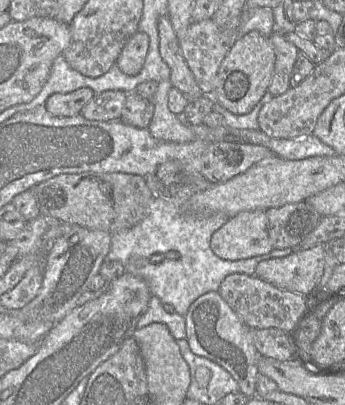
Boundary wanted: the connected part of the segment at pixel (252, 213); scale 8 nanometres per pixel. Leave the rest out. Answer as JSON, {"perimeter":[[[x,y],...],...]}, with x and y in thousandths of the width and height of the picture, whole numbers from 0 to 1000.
{"perimeter":[[[759,516],[699,521],[612,583],[609,612],[641,640],[684,644],[780,625],[794,615]]]}

